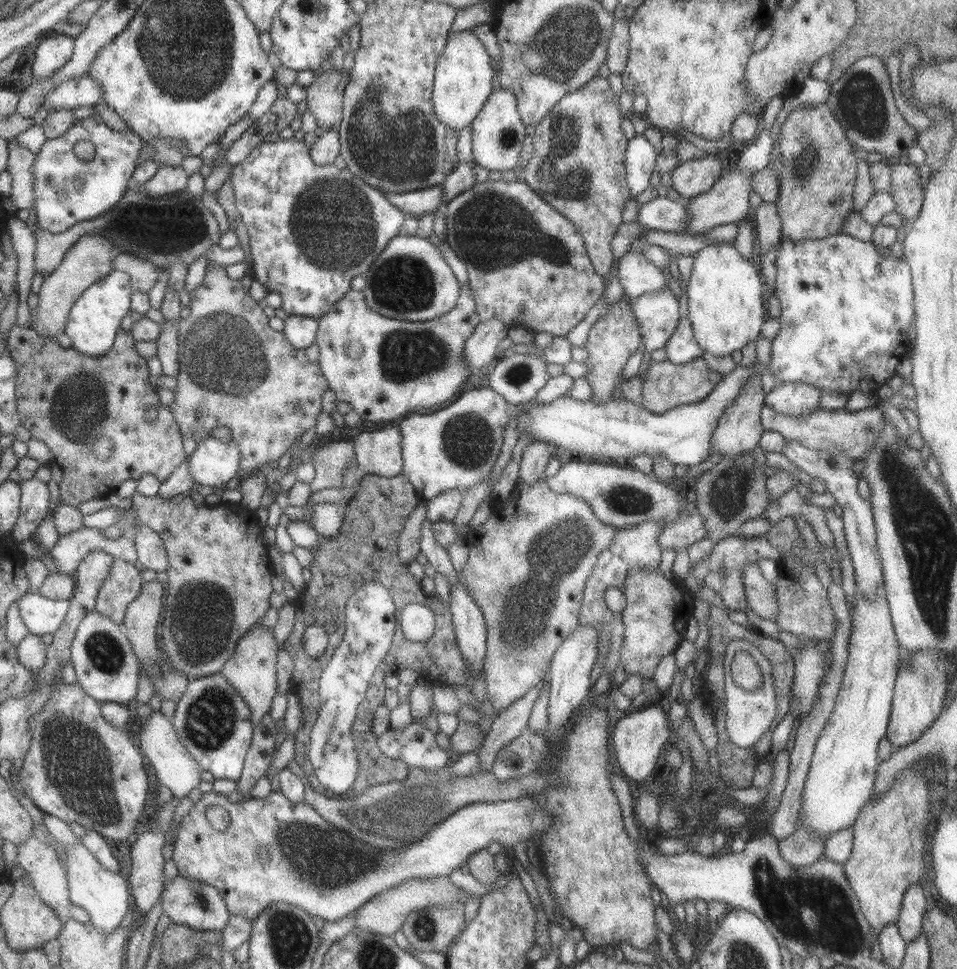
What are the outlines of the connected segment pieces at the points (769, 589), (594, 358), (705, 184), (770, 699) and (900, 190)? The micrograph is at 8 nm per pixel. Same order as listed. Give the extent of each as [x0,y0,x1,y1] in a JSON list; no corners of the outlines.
[[742,563,778,620],[584,298,642,403],[672,154,722,199],[721,639,776,751],[891,163,924,223]]

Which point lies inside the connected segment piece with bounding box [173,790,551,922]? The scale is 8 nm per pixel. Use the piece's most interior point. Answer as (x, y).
(331, 874)

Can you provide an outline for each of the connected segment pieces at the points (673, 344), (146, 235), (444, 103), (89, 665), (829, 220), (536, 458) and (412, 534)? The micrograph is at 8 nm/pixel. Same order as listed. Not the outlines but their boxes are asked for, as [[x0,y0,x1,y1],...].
[[664,317,703,365],[36,186,220,278],[434,30,494,131],[72,611,142,702],[768,103,859,242],[519,442,553,486],[398,498,429,564]]

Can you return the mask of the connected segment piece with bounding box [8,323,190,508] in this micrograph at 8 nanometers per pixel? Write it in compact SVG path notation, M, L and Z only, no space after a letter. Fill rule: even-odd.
M16 325L8 335L8 347L19 366L19 411L22 425L31 432L34 439L46 442L54 459L63 470L60 505L80 508L84 503L105 499L116 494L127 481L154 474L164 482L172 477L180 466L188 462L190 456L184 450L184 435L176 415L160 402L160 396L150 386L149 361L138 353L137 338L132 331L122 329L113 349L106 356L96 358L76 350L64 348L56 337L45 337L36 329ZM155 406L160 412L160 420L148 421L148 408ZM108 436L115 442L114 453L104 461L96 455L95 444L100 437Z

